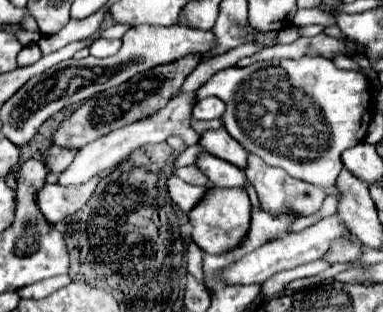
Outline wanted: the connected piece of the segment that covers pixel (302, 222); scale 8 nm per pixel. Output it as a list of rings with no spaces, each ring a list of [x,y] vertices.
[[[318,212],[316,214],[307,216],[307,217],[299,217],[293,224],[291,228],[289,228],[289,234],[299,232],[304,228],[311,226],[318,222],[322,218],[322,212]]]

